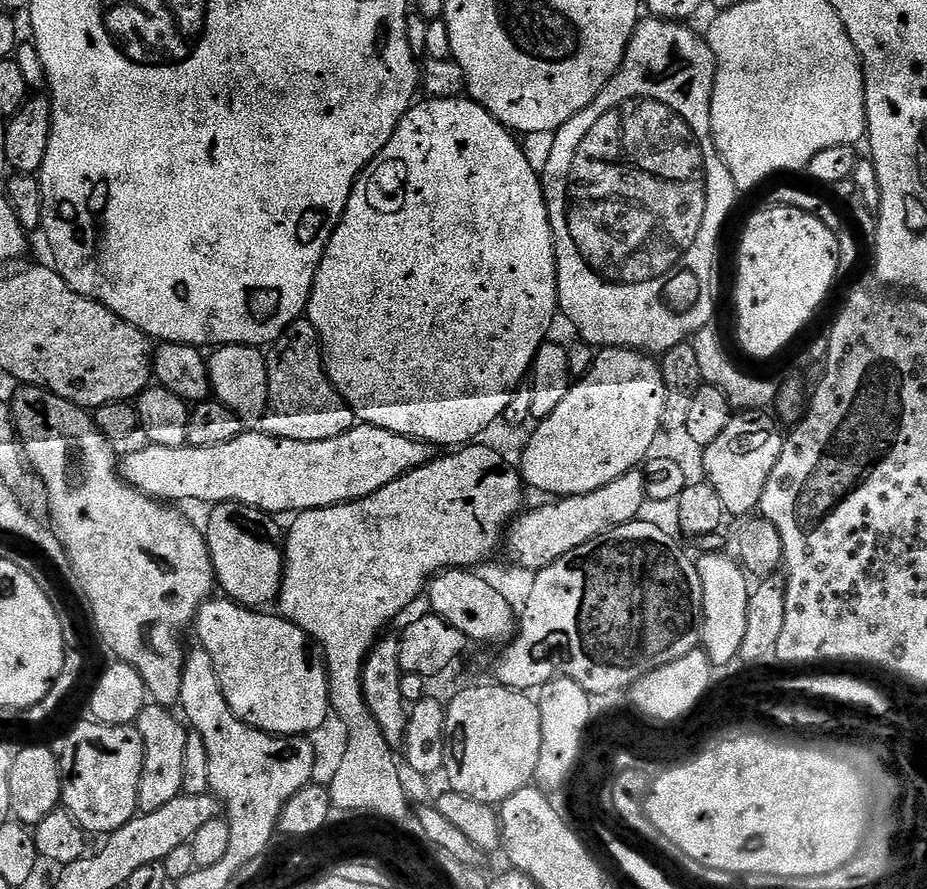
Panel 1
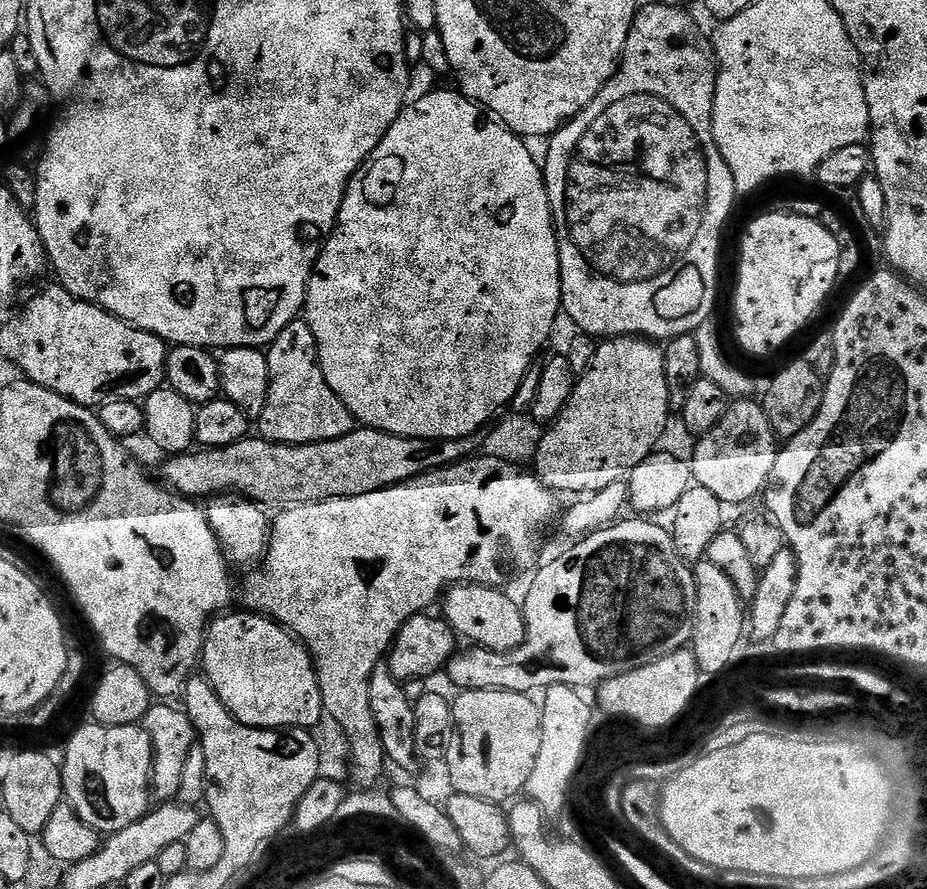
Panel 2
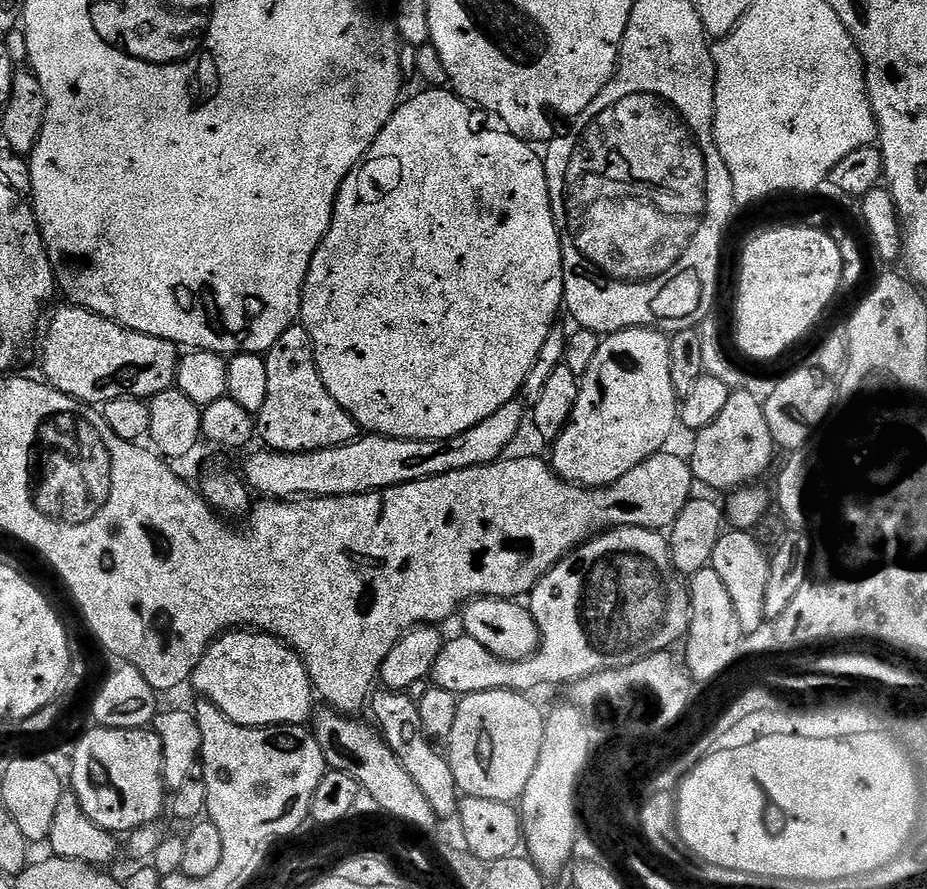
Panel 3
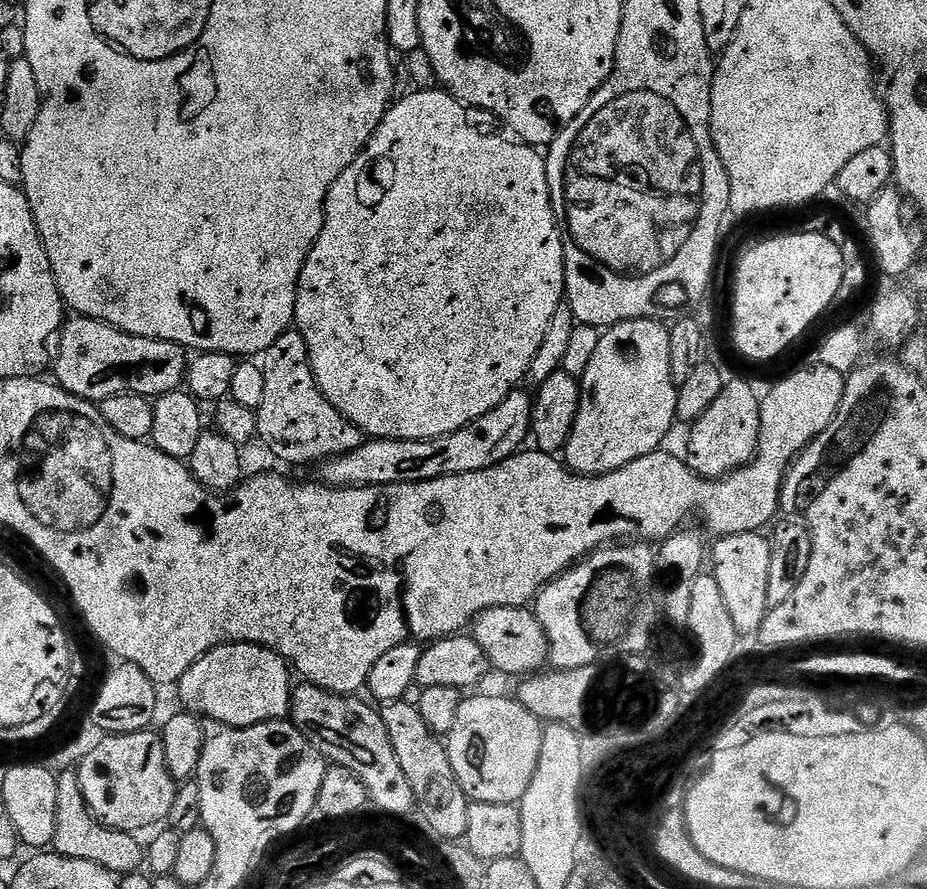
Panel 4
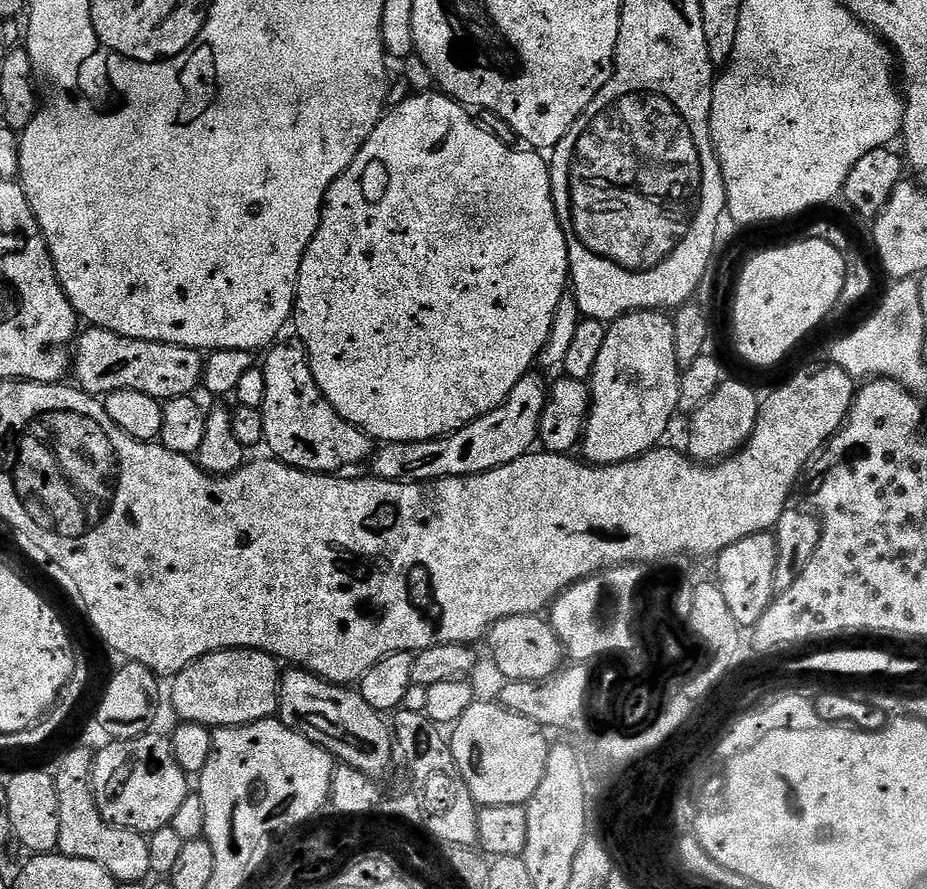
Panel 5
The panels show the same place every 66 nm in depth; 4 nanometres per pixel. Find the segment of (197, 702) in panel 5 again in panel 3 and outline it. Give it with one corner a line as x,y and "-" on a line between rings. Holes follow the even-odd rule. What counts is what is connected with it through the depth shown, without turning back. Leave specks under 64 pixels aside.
233,630
225,632
220,639
213,640
202,662
198,662
190,684
191,687
196,687
197,697
218,706
218,710
222,710
222,714
226,714
230,722
243,728
276,728
280,724
304,726
314,715
312,679
308,677
300,655
293,648
283,644
277,636
268,636
265,632

